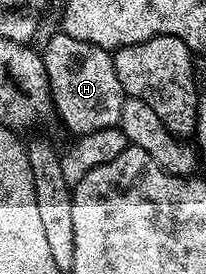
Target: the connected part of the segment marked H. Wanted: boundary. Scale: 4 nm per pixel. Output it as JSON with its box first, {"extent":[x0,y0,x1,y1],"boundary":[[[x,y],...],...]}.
{"extent":[42,32,126,135],"boundary":[[[57,32],[43,48],[42,60],[48,74],[50,92],[56,115],[73,131],[74,135],[95,132],[120,123],[122,108],[126,102],[122,83],[115,73],[112,53],[93,43],[71,38]]]}

